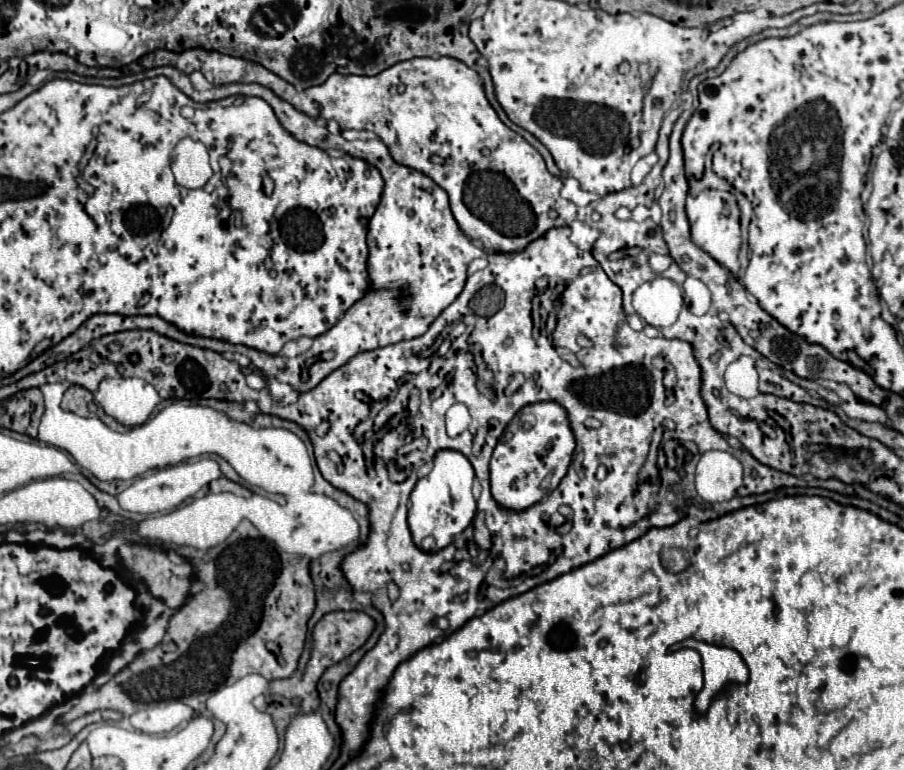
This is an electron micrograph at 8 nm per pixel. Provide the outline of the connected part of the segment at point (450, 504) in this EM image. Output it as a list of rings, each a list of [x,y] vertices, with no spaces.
[[[441,449],[437,451],[433,459],[433,469],[427,477],[419,479],[413,493],[411,493],[411,505],[409,505],[409,529],[413,535],[413,541],[421,545],[421,541],[427,535],[433,535],[437,541],[437,549],[447,547],[455,535],[463,533],[475,513],[477,513],[477,501],[473,497],[473,481],[475,481],[475,471],[471,461],[455,449]]]

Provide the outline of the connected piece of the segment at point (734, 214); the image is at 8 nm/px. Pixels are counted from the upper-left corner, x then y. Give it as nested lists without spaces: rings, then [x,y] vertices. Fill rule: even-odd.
[[[705,187],[699,193],[691,193],[687,197],[687,217],[691,223],[693,243],[737,275],[739,273],[739,251],[741,251],[741,227],[739,227],[741,213],[739,213],[737,199],[733,197],[733,193],[711,189],[711,187]]]

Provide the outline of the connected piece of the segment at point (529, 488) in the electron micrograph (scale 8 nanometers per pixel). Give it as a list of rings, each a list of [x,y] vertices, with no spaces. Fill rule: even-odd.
[[[541,401],[541,403],[533,403],[533,405],[523,407],[513,417],[513,421],[507,425],[507,429],[501,435],[501,439],[499,439],[499,443],[493,451],[493,457],[491,457],[491,467],[489,469],[491,469],[491,495],[493,495],[493,499],[499,505],[503,505],[507,509],[515,509],[515,511],[527,509],[533,503],[541,501],[545,495],[555,491],[557,485],[561,483],[561,479],[567,475],[567,469],[573,461],[575,447],[577,447],[577,441],[575,441],[575,435],[573,435],[573,429],[571,429],[569,413],[561,403]],[[523,415],[533,415],[535,423],[531,427],[525,427],[523,425]]]

